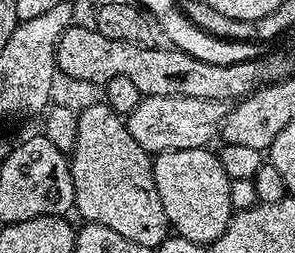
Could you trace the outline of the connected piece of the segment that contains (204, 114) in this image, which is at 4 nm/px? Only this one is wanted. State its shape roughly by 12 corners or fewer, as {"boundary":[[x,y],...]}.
{"boundary":[[142,97],[127,115],[151,156],[208,147],[226,103]]}

